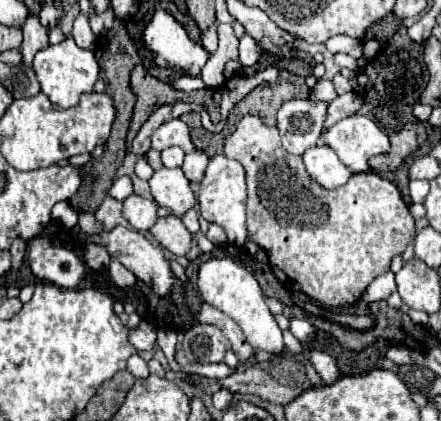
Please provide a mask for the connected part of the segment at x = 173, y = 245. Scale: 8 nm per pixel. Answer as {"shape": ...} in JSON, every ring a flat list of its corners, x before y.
{"shape":[[168,215,168,217,160,217,154,227,152,227,152,237,172,255,180,257,180,255,188,255,190,251,190,243,192,237,188,233,188,229,184,227,182,219,176,215]]}

